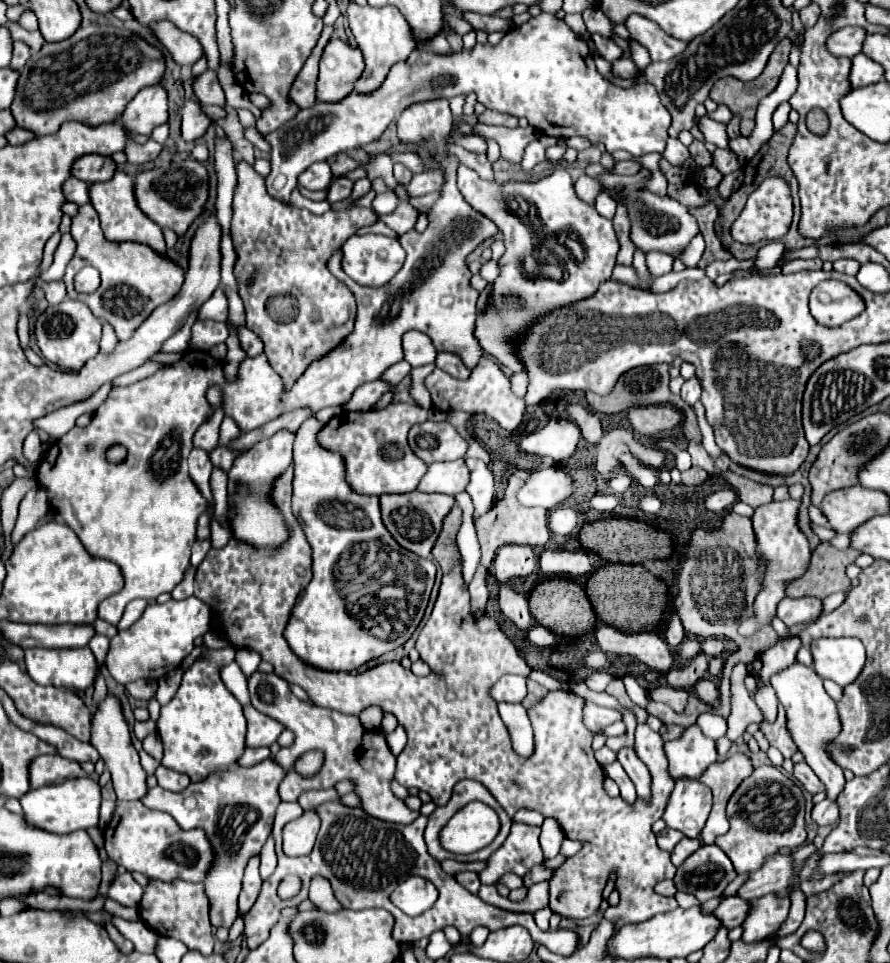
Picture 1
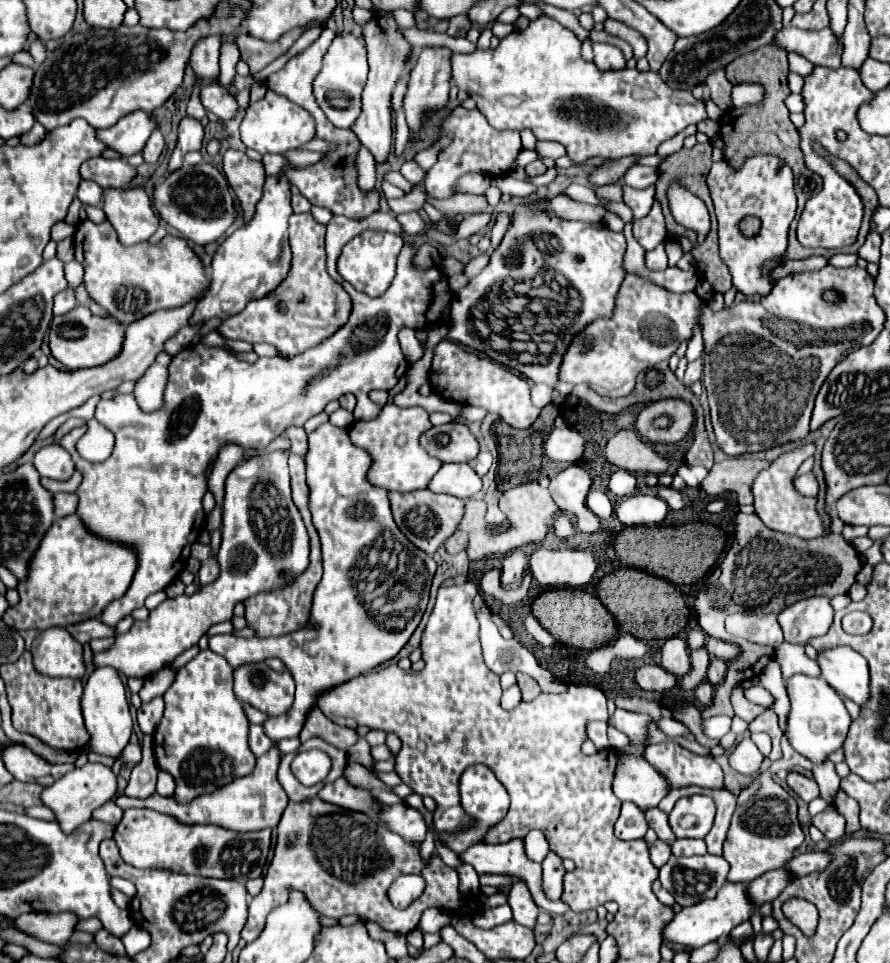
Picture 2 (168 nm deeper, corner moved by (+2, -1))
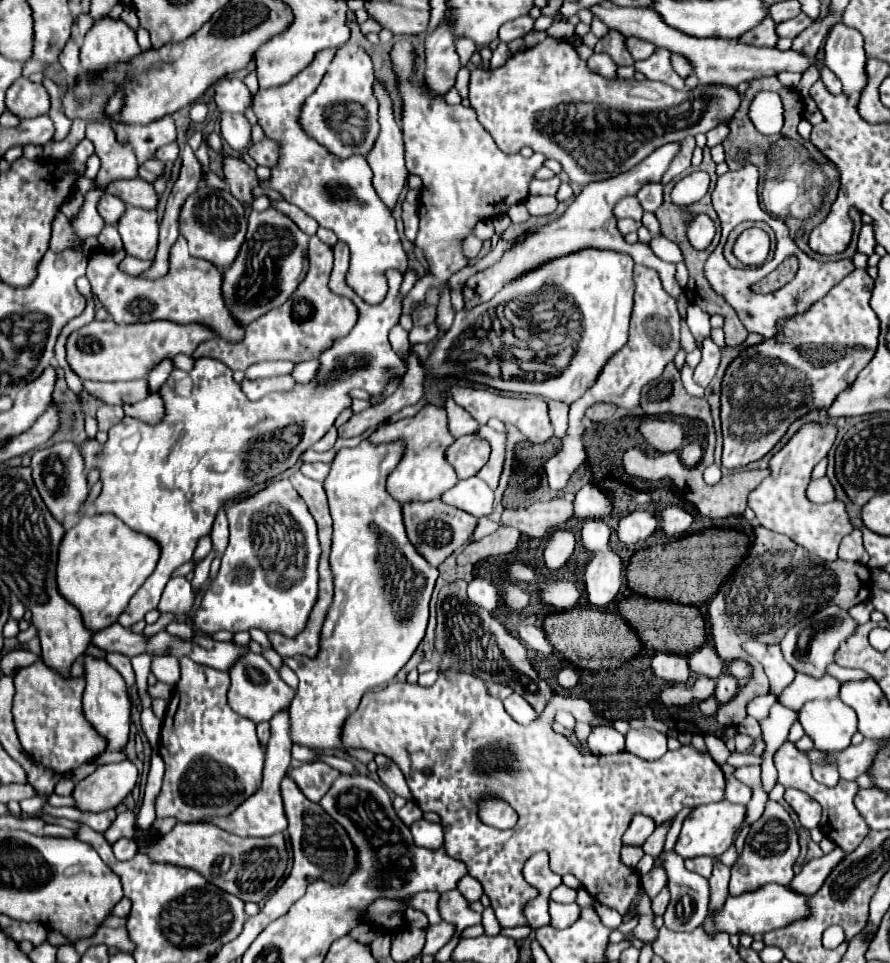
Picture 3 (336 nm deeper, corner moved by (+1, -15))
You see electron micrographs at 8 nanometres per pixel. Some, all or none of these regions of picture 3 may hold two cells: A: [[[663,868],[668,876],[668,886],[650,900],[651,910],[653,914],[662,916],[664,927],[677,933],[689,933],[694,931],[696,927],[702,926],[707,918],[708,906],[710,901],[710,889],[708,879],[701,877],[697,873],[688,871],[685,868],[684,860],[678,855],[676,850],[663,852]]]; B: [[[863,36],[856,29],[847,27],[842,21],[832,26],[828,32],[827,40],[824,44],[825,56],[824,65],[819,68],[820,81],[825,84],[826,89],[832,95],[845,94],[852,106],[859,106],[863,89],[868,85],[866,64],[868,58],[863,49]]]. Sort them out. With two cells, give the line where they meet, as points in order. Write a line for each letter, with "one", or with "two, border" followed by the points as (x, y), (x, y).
A: two, border (668, 886), (670, 899), (662, 916)
B: two, border (823, 65), (836, 77), (841, 85), (842, 93)

